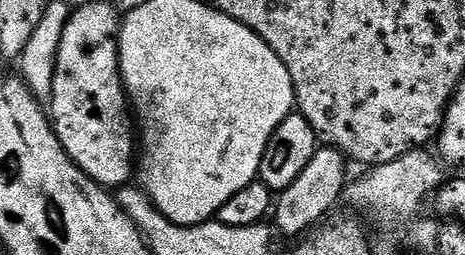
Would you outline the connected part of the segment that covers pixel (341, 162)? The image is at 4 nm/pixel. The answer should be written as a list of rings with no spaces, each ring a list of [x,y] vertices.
[[[316,147],[313,158],[309,158],[309,166],[305,166],[305,170],[301,170],[301,174],[297,174],[297,182],[293,182],[293,186],[278,193],[273,204],[273,220],[275,216],[276,224],[274,227],[276,229],[279,227],[287,236],[293,235],[294,232],[308,231],[307,233],[310,233],[320,223],[318,220],[322,216],[330,217],[335,203],[344,199],[345,189],[349,183],[347,167],[349,167],[347,157],[336,148]]]

